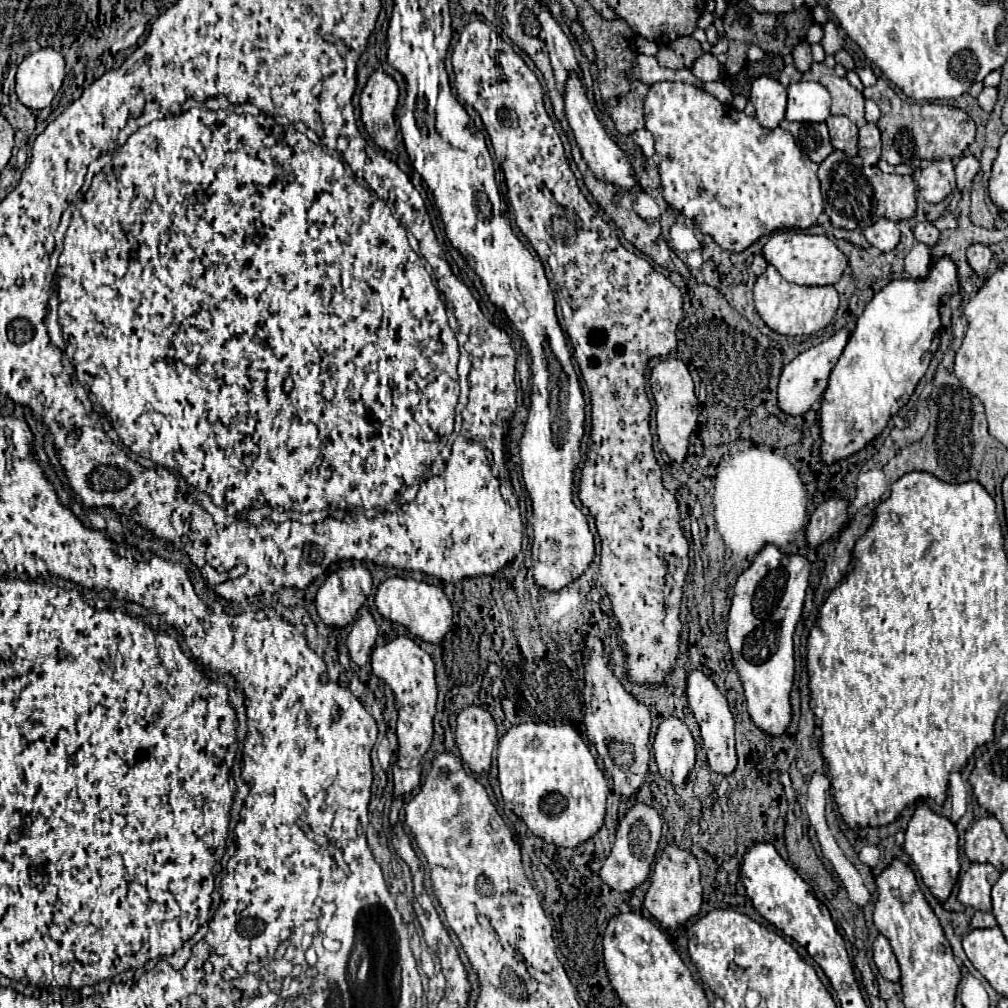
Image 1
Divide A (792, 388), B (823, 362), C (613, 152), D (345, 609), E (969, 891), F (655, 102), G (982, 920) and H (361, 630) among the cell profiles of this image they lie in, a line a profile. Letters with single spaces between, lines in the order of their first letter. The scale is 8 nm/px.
A B
C
D
E
F
G
H

